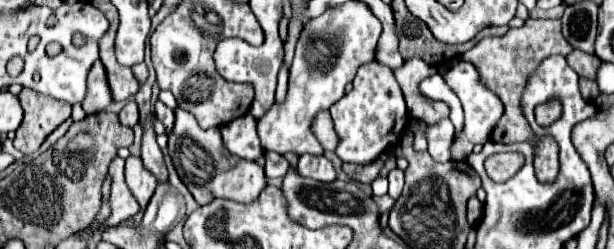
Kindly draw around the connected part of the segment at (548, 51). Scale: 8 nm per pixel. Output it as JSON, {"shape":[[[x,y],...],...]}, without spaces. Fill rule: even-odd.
{"shape":[[[529,17],[521,29],[509,29],[503,37],[485,37],[467,53],[459,56],[460,61],[469,61],[479,69],[483,84],[495,92],[505,105],[505,111],[491,133],[491,141],[519,143],[519,141],[533,139],[533,131],[527,125],[527,119],[523,117],[523,109],[521,109],[521,95],[527,85],[527,77],[531,77],[531,73],[535,73],[539,61],[543,61],[545,57],[551,57],[555,53],[567,55],[571,51],[573,51],[573,47],[561,35],[561,21],[559,19],[555,19],[555,21],[545,19],[543,21],[543,19]]]}

